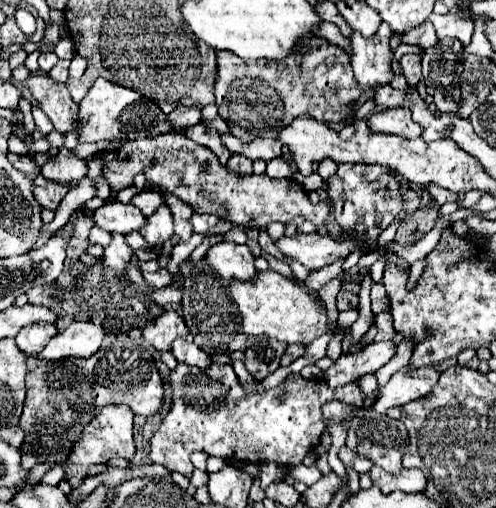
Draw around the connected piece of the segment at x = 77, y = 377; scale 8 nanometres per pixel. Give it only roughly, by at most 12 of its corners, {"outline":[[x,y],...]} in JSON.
{"outline":[[108,334],[90,358],[28,356],[20,452],[64,468],[104,406],[152,416],[152,352]]}

